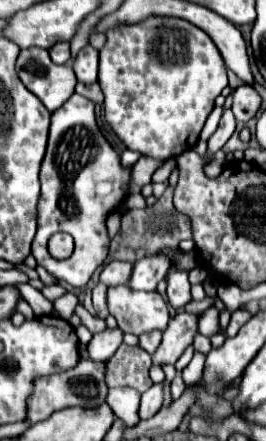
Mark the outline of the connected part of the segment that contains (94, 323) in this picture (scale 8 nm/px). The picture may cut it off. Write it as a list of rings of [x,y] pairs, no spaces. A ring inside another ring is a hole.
[[[81,304],[75,308],[75,313],[79,316],[81,323],[84,324],[92,333],[98,333],[107,328],[103,319],[91,315]]]

